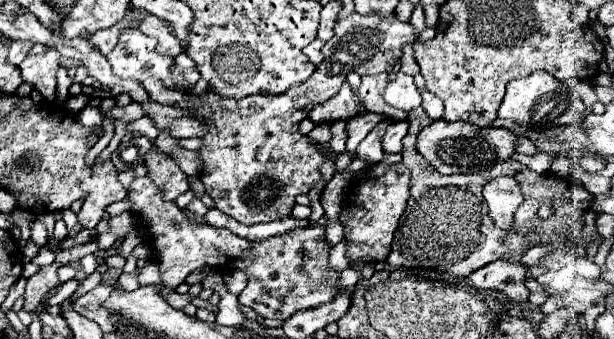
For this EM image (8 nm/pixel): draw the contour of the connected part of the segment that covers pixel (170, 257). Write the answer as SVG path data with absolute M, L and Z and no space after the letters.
M148 176L134 178L126 202L130 204L130 212L142 216L142 224L146 226L141 227L146 229L141 230L146 231L144 237L152 241L158 258L160 280L168 288L178 288L194 268L211 268L221 272L244 271L248 282L238 296L239 303L254 308L264 318L278 320L286 320L298 310L318 308L320 304L330 302L338 292L338 272L328 270L330 246L326 244L324 228L320 224L296 228L266 240L240 238L226 228L214 228L204 222L188 220L182 208L178 208L174 202L162 200L162 192Z

